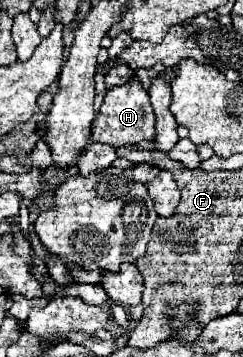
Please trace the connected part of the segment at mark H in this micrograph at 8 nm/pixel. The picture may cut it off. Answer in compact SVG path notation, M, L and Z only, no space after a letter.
M132 77L126 85L118 85L108 89L104 103L92 123L92 139L100 143L108 143L114 149L124 147L124 145L136 145L140 141L152 141L154 139L154 125L156 117L150 105L148 91L140 85L136 77Z

